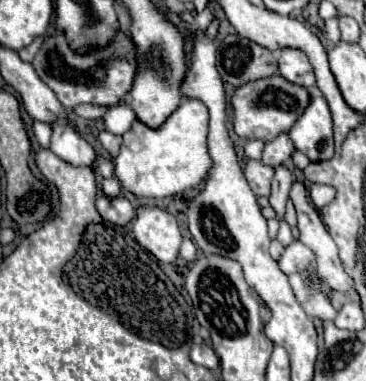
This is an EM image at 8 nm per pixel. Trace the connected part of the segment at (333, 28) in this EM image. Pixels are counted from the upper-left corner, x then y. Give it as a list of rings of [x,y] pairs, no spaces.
[[[335,16],[335,18],[329,18],[327,22],[325,22],[325,38],[329,40],[329,42],[337,42],[341,36],[339,36],[339,18]]]

